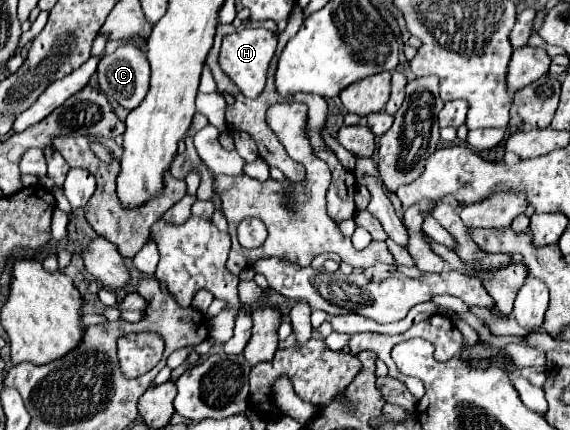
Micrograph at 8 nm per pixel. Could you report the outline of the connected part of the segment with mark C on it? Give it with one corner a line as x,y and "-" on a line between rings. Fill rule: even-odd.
121,45
97,65
99,91
113,97
127,111
135,109
149,91
149,65
141,49

